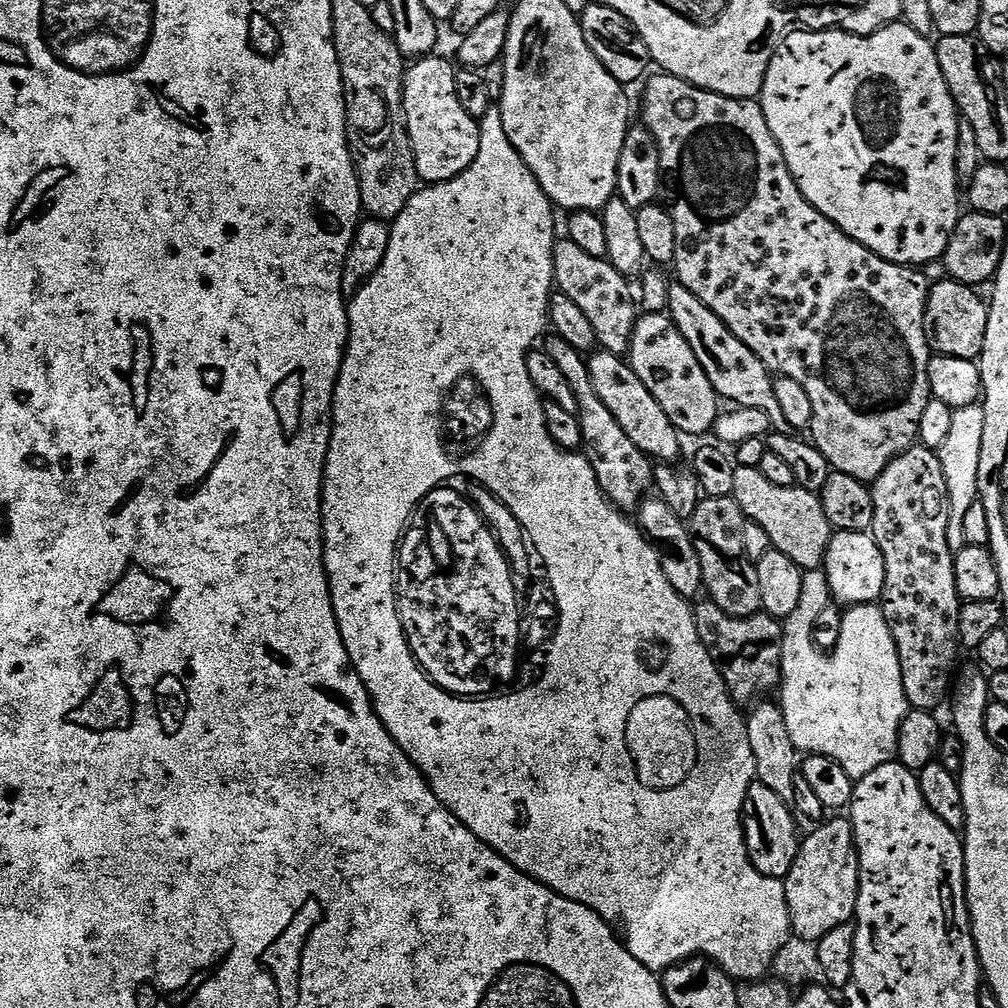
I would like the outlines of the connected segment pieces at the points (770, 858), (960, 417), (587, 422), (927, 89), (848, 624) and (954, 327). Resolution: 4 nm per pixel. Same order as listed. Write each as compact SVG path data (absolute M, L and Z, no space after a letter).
M754 782L750 790L746 790L744 803L744 841L748 847L748 857L753 866L763 876L775 880L783 880L790 866L794 866L794 858L800 849L801 833L796 833L796 820L792 817L793 809L770 786L762 786Z
M977 402L965 408L955 409L950 422L950 434L938 449L942 464L942 474L946 476L948 487L948 541L953 553L958 553L966 547L964 540L964 519L968 511L978 500L976 483L978 482L978 458L982 450L982 430L984 429L984 405Z
M555 334L549 335L543 341L542 350L558 367L570 390L574 391L576 415L581 428L582 452L595 471L601 491L620 511L626 514L633 513L649 493L648 488L650 490L654 484L654 468L649 457L634 446L634 442L626 437L625 431L610 410L602 405L601 398L594 390L594 384L590 379L585 357Z
M903 22L887 24L885 28L881 28L879 32L872 32L869 36L853 36L850 32L839 30L827 32L793 30L776 47L758 99L798 190L802 190L805 198L821 214L830 218L830 222L834 222L847 236L854 238L854 242L866 246L874 254L889 260L891 264L924 266L920 264L928 264L931 260L939 261L943 257L962 215L960 209L962 192L956 183L956 147L961 117L958 115L954 98L946 86L946 78L942 78L936 49L929 37L910 30L910 26Z
M875 603L849 607L843 613L841 630L828 639L820 638L815 642L813 633L808 630L808 612L804 612L804 616L793 612L783 625L778 703L784 709L786 726L797 753L834 758L853 782L878 770L878 766L893 763L900 727L909 714L910 705L902 686L898 650L892 641L890 626L884 621L884 609Z
M944 278L941 284L933 283L928 293L928 305L924 315L924 329L929 349L938 356L979 361L980 351L986 342L988 304L979 296L975 287Z

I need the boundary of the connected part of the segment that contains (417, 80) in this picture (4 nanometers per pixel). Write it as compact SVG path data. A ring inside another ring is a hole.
M429 54L409 63L404 73L404 118L412 143L416 175L425 185L453 180L472 165L480 149L480 125L477 120L470 118L470 114L466 114L466 110L462 110L462 102L458 102L457 69L452 68L453 61L449 60L443 60L440 54Z

